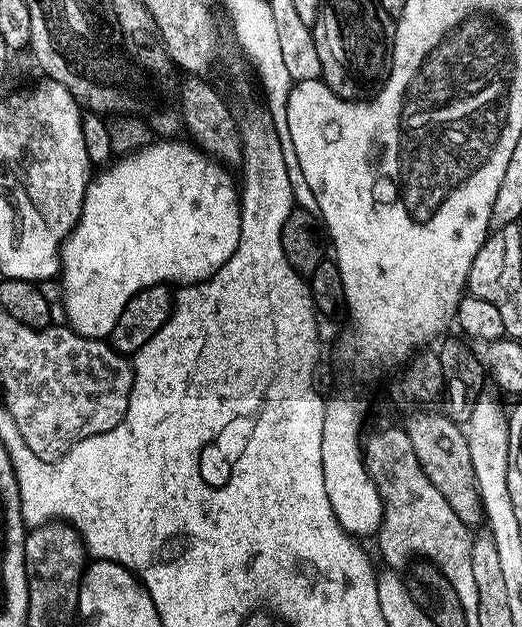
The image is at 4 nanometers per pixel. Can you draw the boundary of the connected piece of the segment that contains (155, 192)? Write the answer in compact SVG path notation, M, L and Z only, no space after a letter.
M152 141L134 154L103 166L91 178L78 223L63 241L60 256L65 322L76 334L106 339L124 313L124 305L136 293L159 285L205 283L236 253L242 208L235 176L233 179L223 164L197 146L174 142L178 141Z

